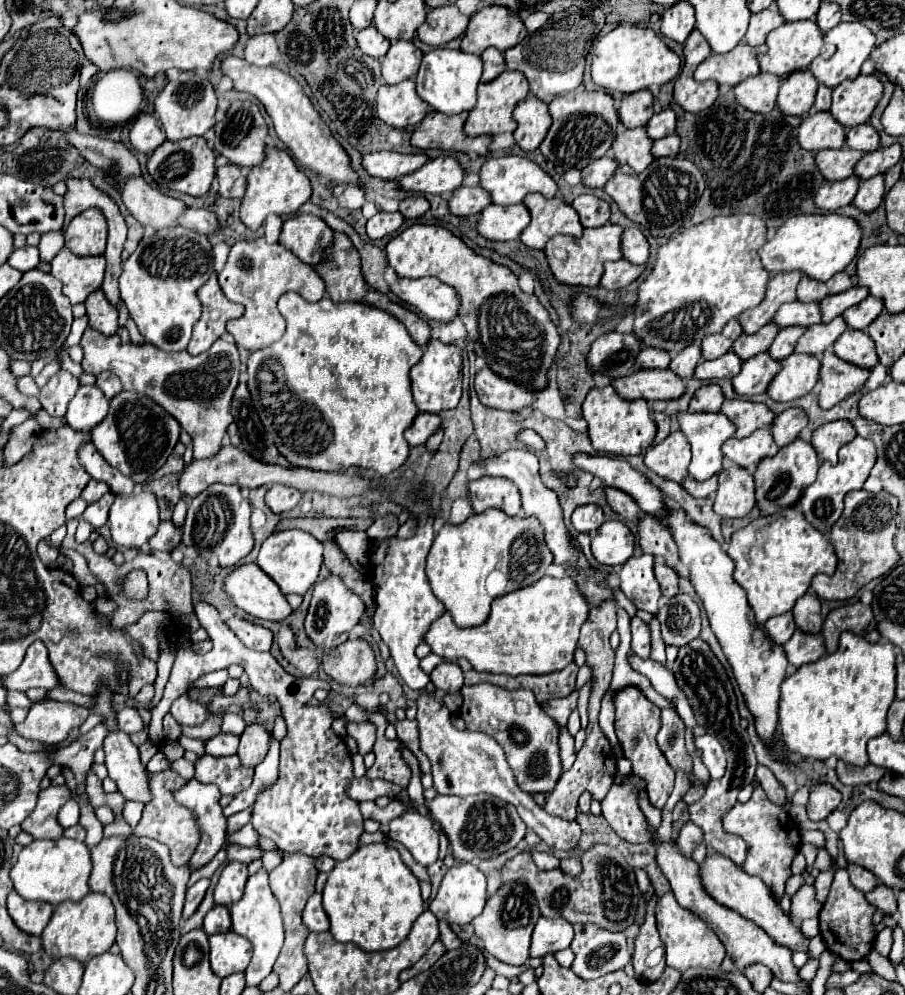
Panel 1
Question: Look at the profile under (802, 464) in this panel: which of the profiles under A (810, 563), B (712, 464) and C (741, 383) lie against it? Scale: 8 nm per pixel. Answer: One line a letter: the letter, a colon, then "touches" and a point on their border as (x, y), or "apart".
A: touches (779, 511)
B: apart
C: apart

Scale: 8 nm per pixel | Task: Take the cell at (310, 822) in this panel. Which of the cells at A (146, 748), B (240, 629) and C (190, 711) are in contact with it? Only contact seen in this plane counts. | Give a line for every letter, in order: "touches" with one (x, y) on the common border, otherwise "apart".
A: touches (153, 743)
B: touches (243, 642)
C: touches (175, 699)

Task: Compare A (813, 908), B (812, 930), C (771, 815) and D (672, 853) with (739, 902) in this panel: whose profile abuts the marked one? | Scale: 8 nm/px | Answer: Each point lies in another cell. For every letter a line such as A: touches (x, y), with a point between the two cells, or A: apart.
A: touches (794, 918)
B: touches (802, 931)
C: touches (763, 882)
D: touches (739, 913)

